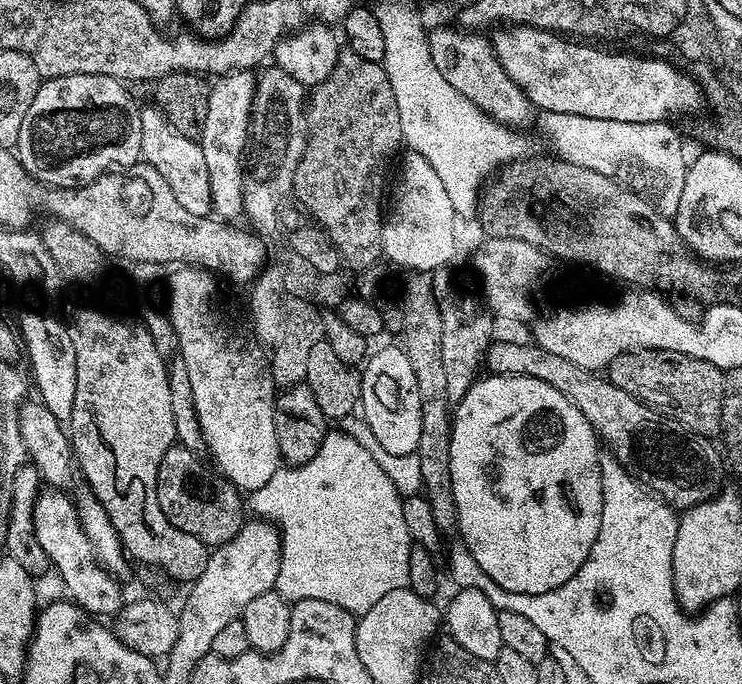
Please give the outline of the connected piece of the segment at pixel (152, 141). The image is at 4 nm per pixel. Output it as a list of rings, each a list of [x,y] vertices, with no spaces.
[[[155,106],[140,108],[138,112],[142,120],[141,157],[143,163],[154,166],[170,190],[174,190],[174,198],[178,198],[181,206],[186,206],[190,214],[208,216],[212,207],[210,173],[206,170],[206,154],[202,154],[199,140],[186,138],[186,134],[174,130],[174,126]]]

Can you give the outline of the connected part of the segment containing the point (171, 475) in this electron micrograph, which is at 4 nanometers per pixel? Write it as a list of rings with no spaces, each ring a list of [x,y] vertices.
[[[174,446],[162,454],[156,479],[158,506],[178,530],[194,534],[194,538],[203,544],[219,546],[230,542],[230,538],[234,538],[234,534],[238,534],[244,525],[246,504],[240,501],[241,493],[229,480],[213,471],[207,463],[204,465],[200,459],[197,453],[183,446]]]

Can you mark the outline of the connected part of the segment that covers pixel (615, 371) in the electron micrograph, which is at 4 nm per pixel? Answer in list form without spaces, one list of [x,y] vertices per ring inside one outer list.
[[[653,348],[623,352],[606,369],[607,379],[618,386],[618,390],[626,390],[626,394],[635,400],[641,400],[656,411],[671,416],[689,432],[709,438],[721,431],[724,375],[721,369],[715,368],[710,362]]]

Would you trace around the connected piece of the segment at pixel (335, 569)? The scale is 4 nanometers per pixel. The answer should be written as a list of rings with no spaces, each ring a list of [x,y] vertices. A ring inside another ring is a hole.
[[[334,430],[329,431],[327,436],[324,437],[320,449],[318,449],[317,453],[308,462],[296,467],[280,467],[274,474],[274,478],[270,478],[270,482],[266,482],[266,486],[262,486],[256,492],[251,493],[251,511],[253,508],[256,511],[253,513],[257,517],[278,526],[280,533],[280,569],[278,570],[275,591],[279,592],[289,602],[305,600],[306,598],[318,598],[322,602],[330,602],[334,606],[344,609],[346,612],[363,614],[370,610],[376,602],[381,601],[390,591],[409,587],[409,561],[414,541],[410,533],[406,530],[406,518],[402,518],[403,505],[403,499],[400,492],[394,486],[394,482],[390,482],[390,478],[386,478],[386,470],[382,470],[382,466],[378,466],[378,462],[374,462],[372,455],[355,438],[343,430],[337,430],[337,432],[334,432]]]

